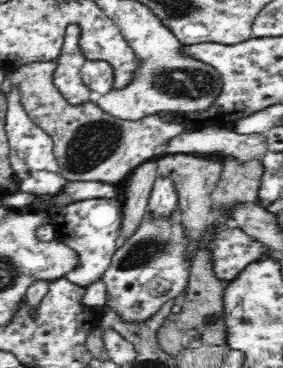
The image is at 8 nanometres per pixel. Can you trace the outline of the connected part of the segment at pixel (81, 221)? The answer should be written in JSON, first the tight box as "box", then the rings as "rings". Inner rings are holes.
{"box":[26,197,123,288],"rings":[[[115,197],[113,199],[93,198],[71,202],[64,206],[43,206],[43,204],[29,205],[26,210],[44,211],[50,215],[50,224],[54,227],[57,240],[76,251],[79,265],[66,275],[73,283],[86,288],[101,279],[109,267],[112,255],[118,248],[120,227],[123,217],[123,203]]]}

